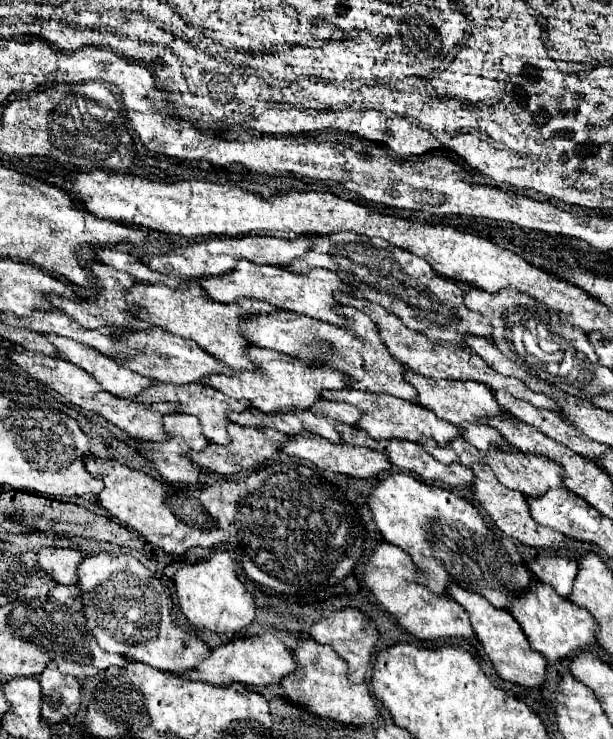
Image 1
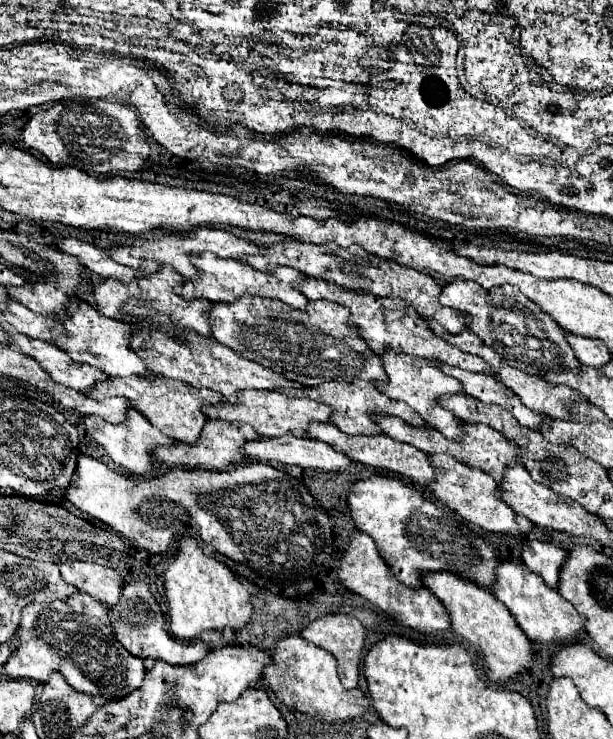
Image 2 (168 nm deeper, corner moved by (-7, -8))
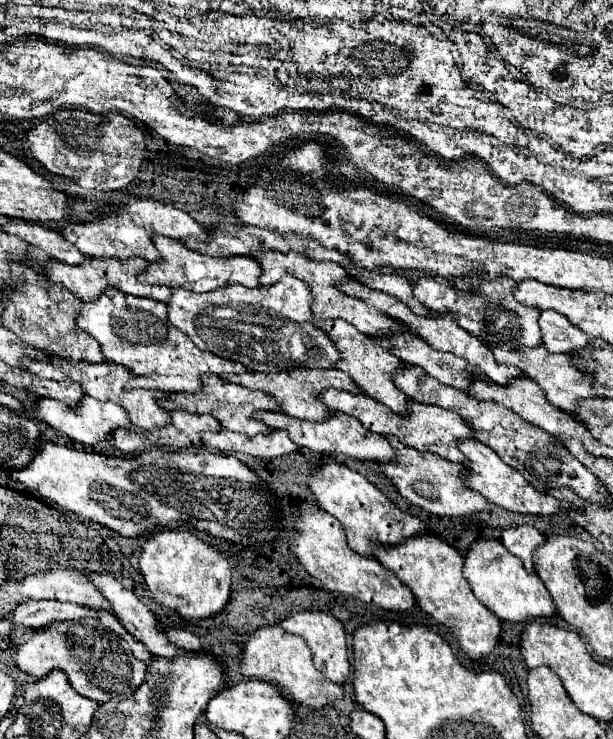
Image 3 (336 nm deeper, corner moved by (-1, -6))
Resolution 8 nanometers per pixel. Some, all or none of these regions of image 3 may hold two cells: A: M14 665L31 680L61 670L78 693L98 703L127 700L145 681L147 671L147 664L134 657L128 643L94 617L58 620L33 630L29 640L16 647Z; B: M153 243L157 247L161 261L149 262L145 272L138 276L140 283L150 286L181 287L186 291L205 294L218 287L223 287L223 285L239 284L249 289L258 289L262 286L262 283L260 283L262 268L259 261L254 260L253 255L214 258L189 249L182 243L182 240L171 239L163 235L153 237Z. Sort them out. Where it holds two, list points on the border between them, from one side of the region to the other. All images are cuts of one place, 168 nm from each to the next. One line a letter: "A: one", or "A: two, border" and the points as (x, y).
A: one
B: one

